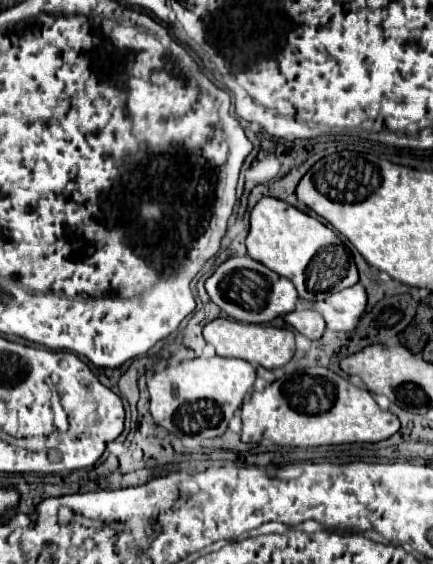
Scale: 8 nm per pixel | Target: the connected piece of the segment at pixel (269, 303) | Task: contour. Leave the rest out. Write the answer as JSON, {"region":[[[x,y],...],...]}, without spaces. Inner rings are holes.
{"region":[[[231,256],[223,264],[217,266],[213,276],[207,278],[205,290],[209,298],[233,320],[245,322],[245,324],[265,324],[271,322],[277,316],[285,316],[295,310],[297,306],[297,290],[295,286],[263,266],[261,262],[249,258],[249,256]]]}

